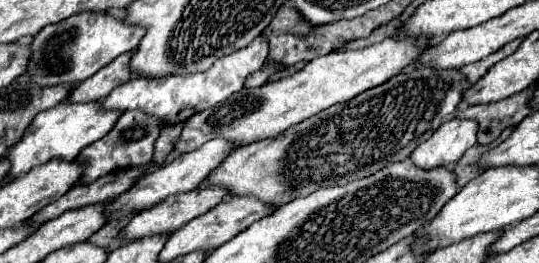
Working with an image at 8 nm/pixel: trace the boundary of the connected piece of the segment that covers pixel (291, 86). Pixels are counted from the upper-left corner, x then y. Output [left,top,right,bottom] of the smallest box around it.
[175,37,427,155]

